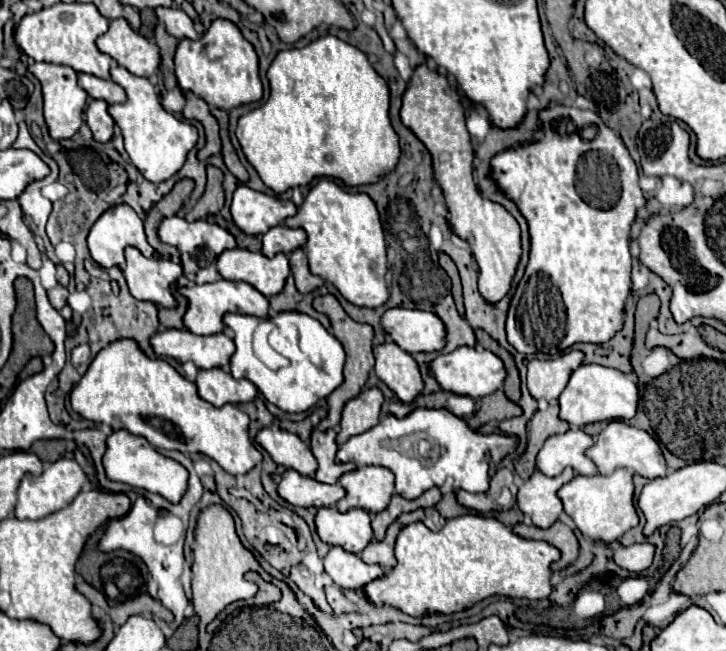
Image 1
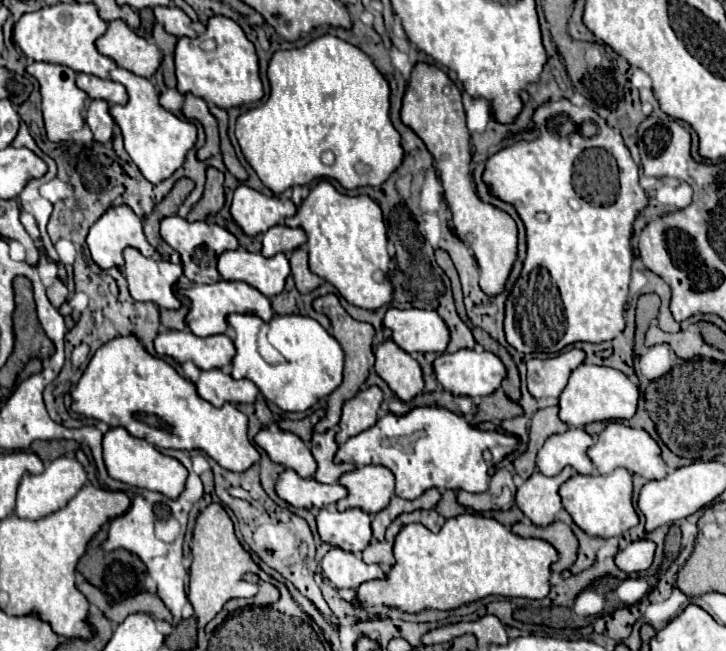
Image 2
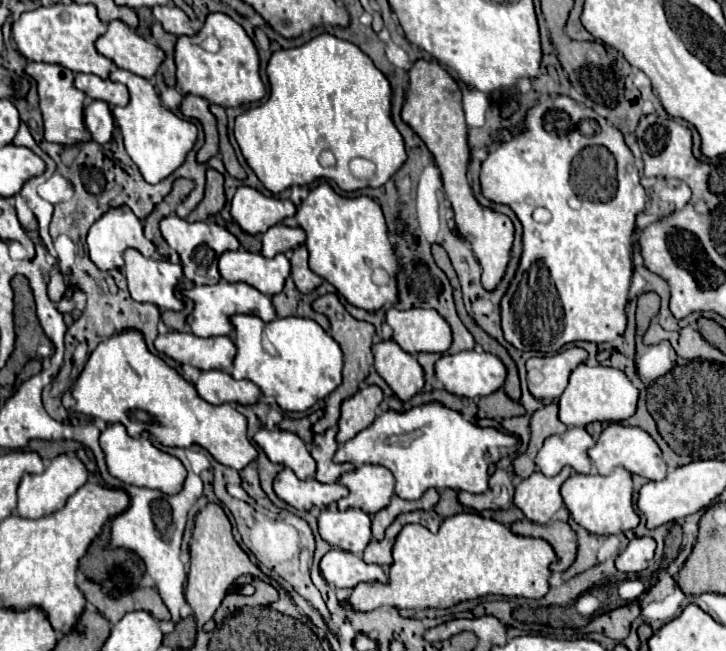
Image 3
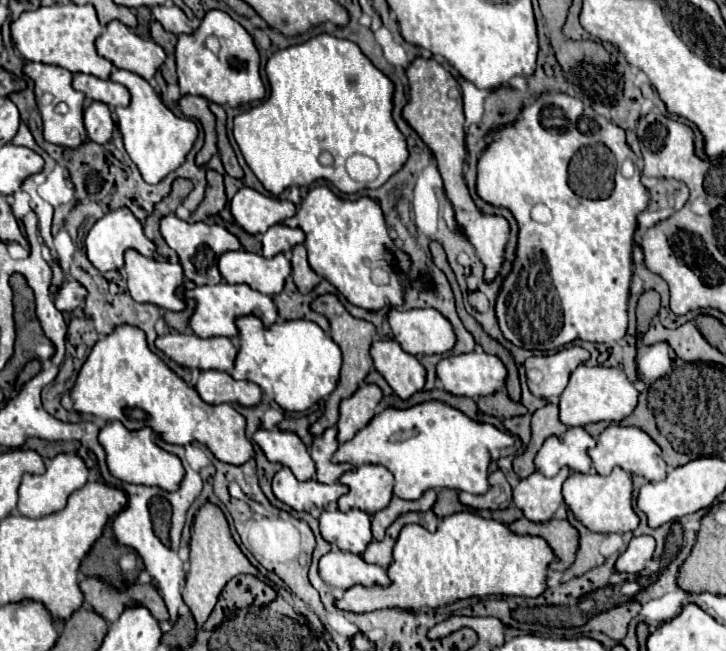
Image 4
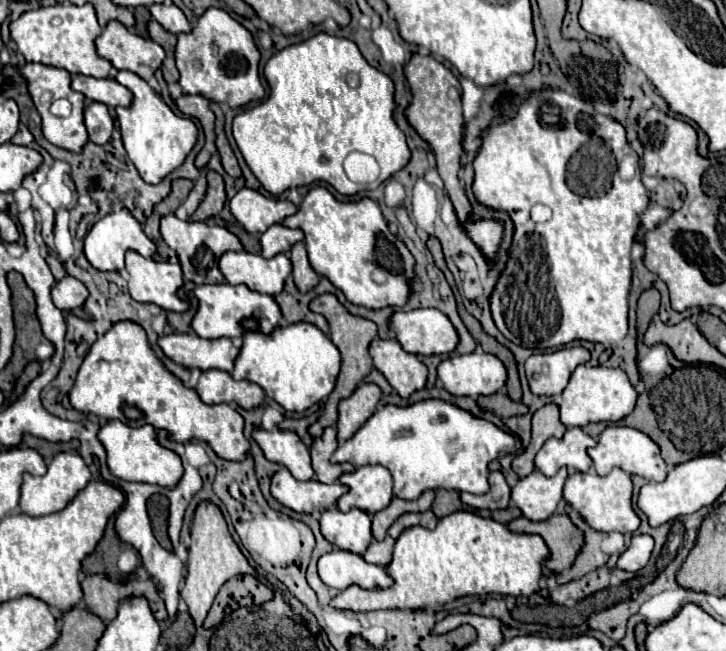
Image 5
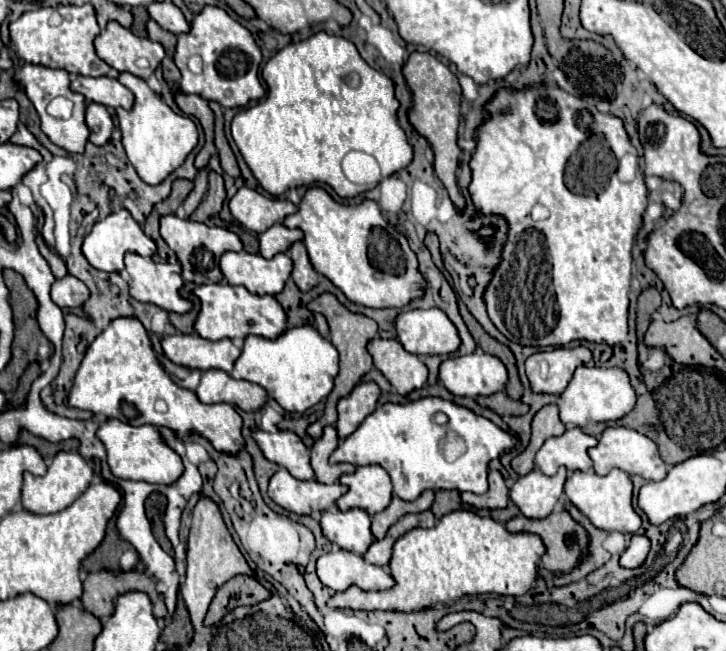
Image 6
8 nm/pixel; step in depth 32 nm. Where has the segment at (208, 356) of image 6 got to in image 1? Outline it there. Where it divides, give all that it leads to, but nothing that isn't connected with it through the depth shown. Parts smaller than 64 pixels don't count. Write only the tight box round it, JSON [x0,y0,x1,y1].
[152,330,234,370]

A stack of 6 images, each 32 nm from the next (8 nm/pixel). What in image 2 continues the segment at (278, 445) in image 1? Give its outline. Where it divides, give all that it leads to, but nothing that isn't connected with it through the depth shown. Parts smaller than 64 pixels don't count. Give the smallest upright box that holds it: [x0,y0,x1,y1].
[254,428,316,478]

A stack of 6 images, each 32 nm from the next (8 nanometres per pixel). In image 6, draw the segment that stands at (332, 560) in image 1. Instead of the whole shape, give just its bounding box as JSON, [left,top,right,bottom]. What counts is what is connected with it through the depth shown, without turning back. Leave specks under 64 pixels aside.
[316,550,396,592]

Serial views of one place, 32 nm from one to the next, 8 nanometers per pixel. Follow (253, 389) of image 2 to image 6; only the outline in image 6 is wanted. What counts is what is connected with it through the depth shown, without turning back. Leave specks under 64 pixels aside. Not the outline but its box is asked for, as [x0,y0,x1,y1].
[196,370,268,412]

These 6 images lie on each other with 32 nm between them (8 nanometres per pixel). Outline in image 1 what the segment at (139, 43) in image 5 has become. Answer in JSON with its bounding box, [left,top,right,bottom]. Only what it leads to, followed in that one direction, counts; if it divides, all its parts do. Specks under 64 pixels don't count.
[96,20,160,78]

